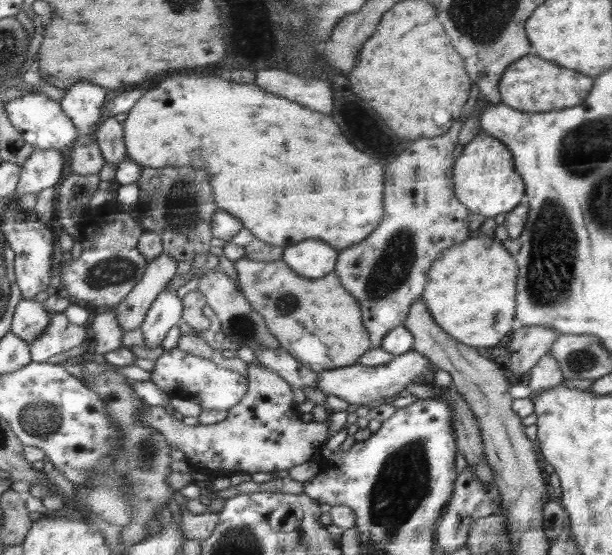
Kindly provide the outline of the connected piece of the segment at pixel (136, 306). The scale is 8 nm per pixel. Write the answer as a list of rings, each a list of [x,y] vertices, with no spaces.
[[[165,251],[150,263],[140,286],[115,312],[125,333],[144,325],[155,301],[168,290],[171,281],[179,276],[179,265],[179,260]]]

